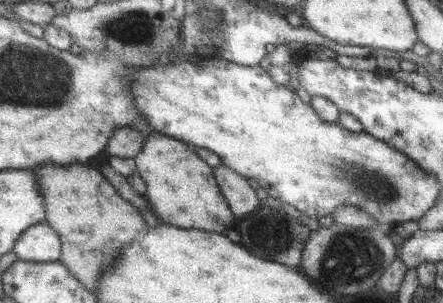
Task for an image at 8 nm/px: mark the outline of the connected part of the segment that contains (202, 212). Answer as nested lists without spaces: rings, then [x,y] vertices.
[[[162,132],[149,135],[146,148],[136,157],[139,172],[148,183],[146,197],[155,205],[155,215],[165,224],[225,234],[235,225],[236,215],[229,209],[225,195],[221,195],[214,165],[205,161],[197,151],[193,144]]]

